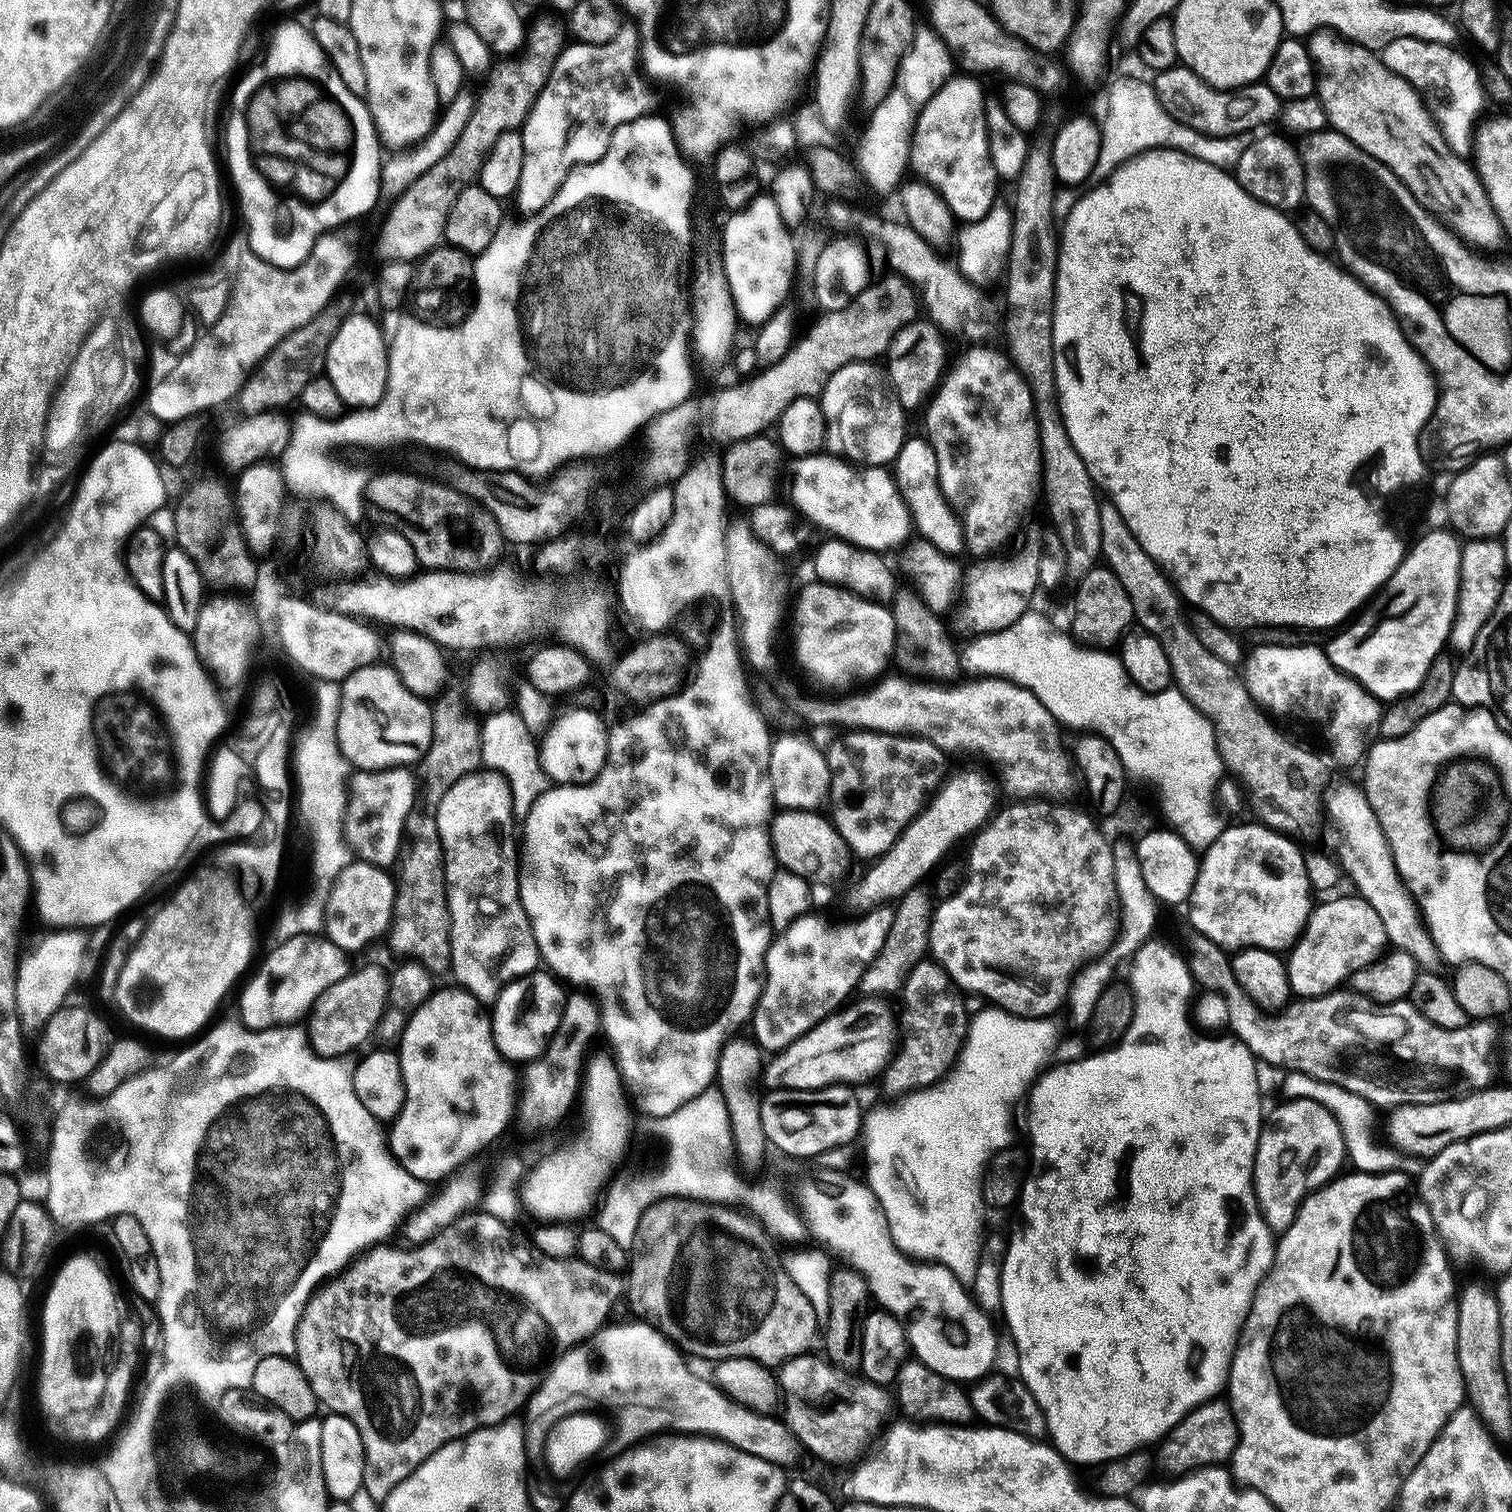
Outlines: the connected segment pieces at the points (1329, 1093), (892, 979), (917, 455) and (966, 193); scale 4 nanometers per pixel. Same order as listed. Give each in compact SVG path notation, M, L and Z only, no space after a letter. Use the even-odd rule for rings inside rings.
M1287 1071L1285 1073L1280 1094L1284 1100L1314 1101L1330 1110L1332 1116L1338 1122L1339 1129L1342 1130L1345 1153L1349 1163L1353 1163L1352 1166L1355 1171L1386 1173L1393 1171L1397 1167L1397 1153L1393 1149L1390 1149L1390 1151L1381 1148L1371 1135L1374 1108L1373 1105L1368 1103L1368 1100L1360 1095L1354 1094L1353 1091L1346 1090L1336 1083L1322 1082L1320 1079L1312 1078L1308 1074L1302 1074L1301 1071Z
M920 886L912 888L905 896L901 896L899 900L895 901L894 922L890 922L890 934L886 934L886 942L882 946L882 950L878 950L874 962L870 962L870 966L860 979L859 991L864 996L888 994L884 992L899 993L904 987L904 979L910 974L910 970L914 970L916 963L929 955L928 939L930 938L930 926L932 925L934 908L931 903L928 905L928 896L922 889L923 887Z
M905 439L902 450L896 455L894 461L894 479L896 489L904 499L904 505L908 507L908 514L912 518L915 531L923 539L938 546L940 552L957 554L956 552L961 551L963 553L966 548L964 527L960 525L960 520L948 505L948 499L942 494L938 478L938 462L927 439Z
M960 74L947 80L938 90L938 94L934 94L930 102L926 102L916 120L916 129L912 131L911 171L913 173L916 171L920 175L917 177L923 183L929 184L944 199L946 206L950 206L953 216L960 222L982 218L998 200L996 196L998 177L988 153L990 125L984 117L984 92L976 80L979 79L968 74Z

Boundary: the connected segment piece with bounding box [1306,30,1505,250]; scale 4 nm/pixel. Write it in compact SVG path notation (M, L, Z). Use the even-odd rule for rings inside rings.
M1317 30L1307 37L1306 43L1308 52L1312 55L1312 62L1316 66L1316 92L1326 110L1329 125L1346 138L1350 138L1354 146L1366 150L1366 154L1386 165L1410 189L1414 198L1418 198L1418 202L1426 211L1447 224L1465 241L1482 250L1490 244L1498 243L1505 231L1486 194L1484 183L1481 182L1475 167L1465 157L1450 150L1446 138L1436 125L1429 105L1420 101L1421 93L1416 87L1394 74L1394 70L1387 68L1377 53L1355 44L1352 40L1345 40L1335 30Z

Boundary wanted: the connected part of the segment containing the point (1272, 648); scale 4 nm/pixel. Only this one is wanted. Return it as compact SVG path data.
M1257 644L1251 651L1242 661L1242 679L1252 701L1273 717L1281 716L1316 728L1329 754L1338 763L1359 765L1377 735L1381 701L1371 696L1353 676L1335 668L1327 651L1316 644Z

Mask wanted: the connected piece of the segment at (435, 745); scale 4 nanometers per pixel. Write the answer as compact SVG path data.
M448 686L435 697L432 704L432 744L418 765L419 811L431 813L439 804L442 794L446 794L446 790L450 790L454 782L481 767L480 724L469 712L465 693L461 689L459 692L458 689Z

